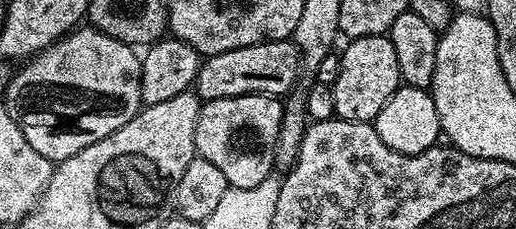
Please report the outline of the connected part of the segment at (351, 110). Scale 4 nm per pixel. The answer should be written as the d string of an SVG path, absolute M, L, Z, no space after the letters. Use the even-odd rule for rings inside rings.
M388 34L359 37L344 45L345 51L340 52L339 77L331 85L335 93L335 116L356 123L372 123L379 109L383 109L383 105L387 105L389 98L402 86L395 45L391 45Z

